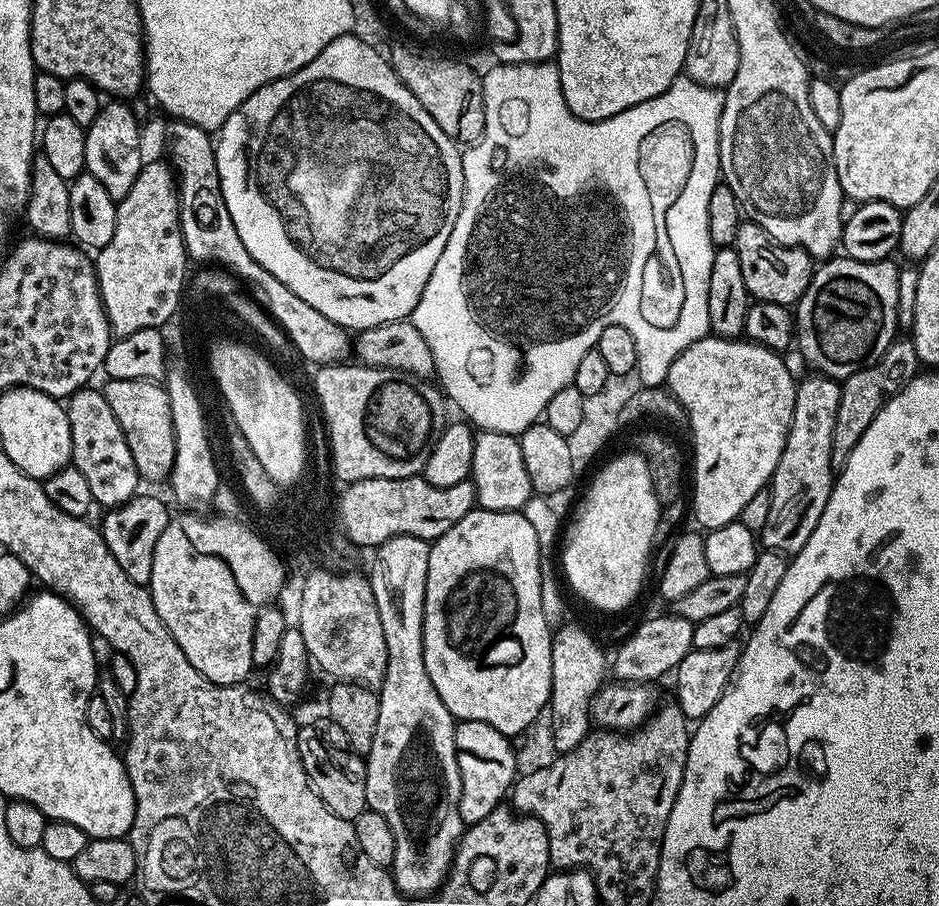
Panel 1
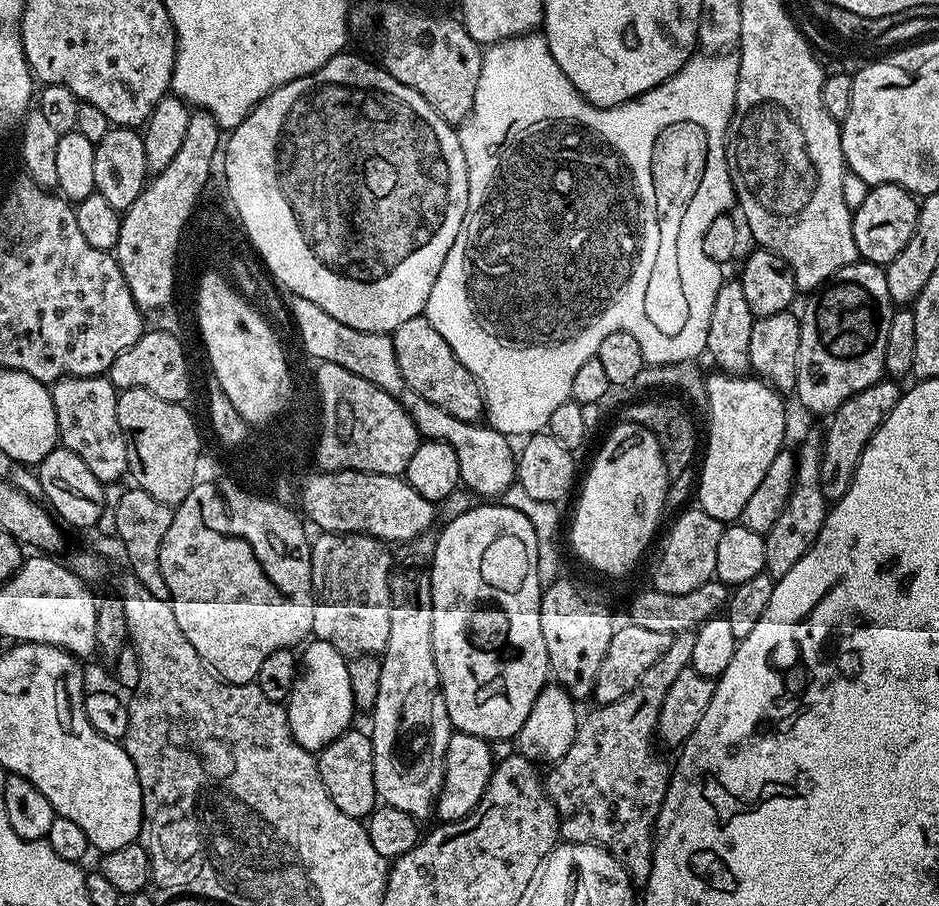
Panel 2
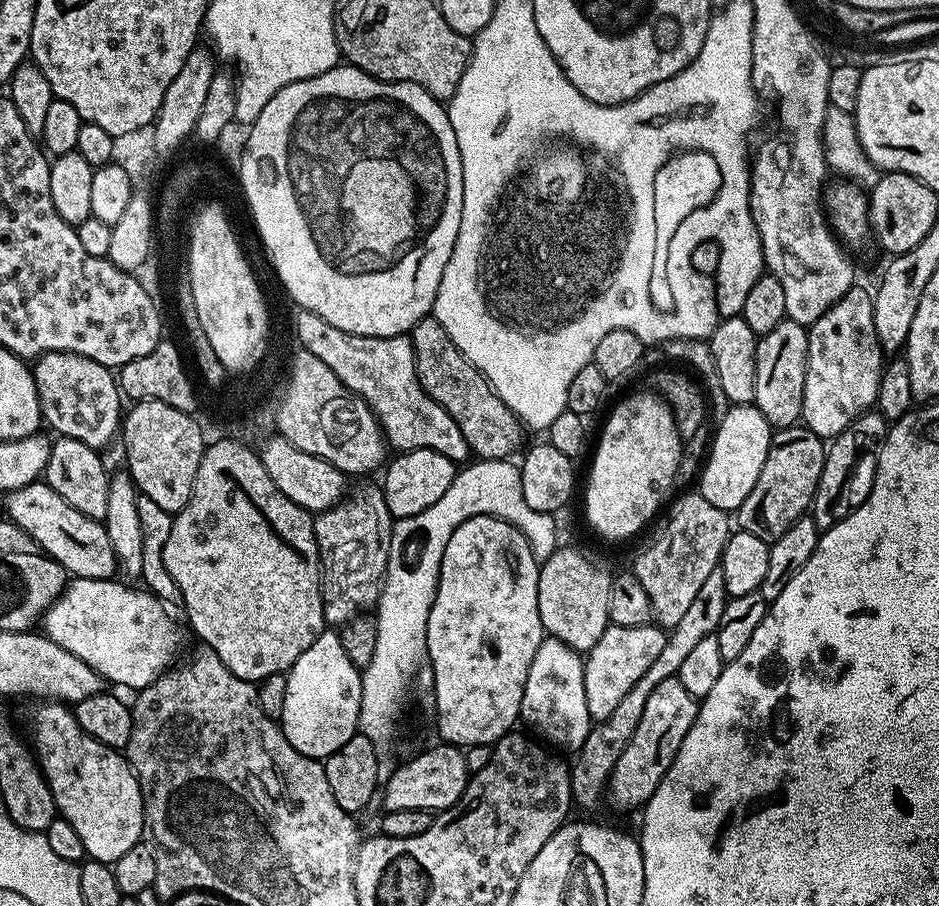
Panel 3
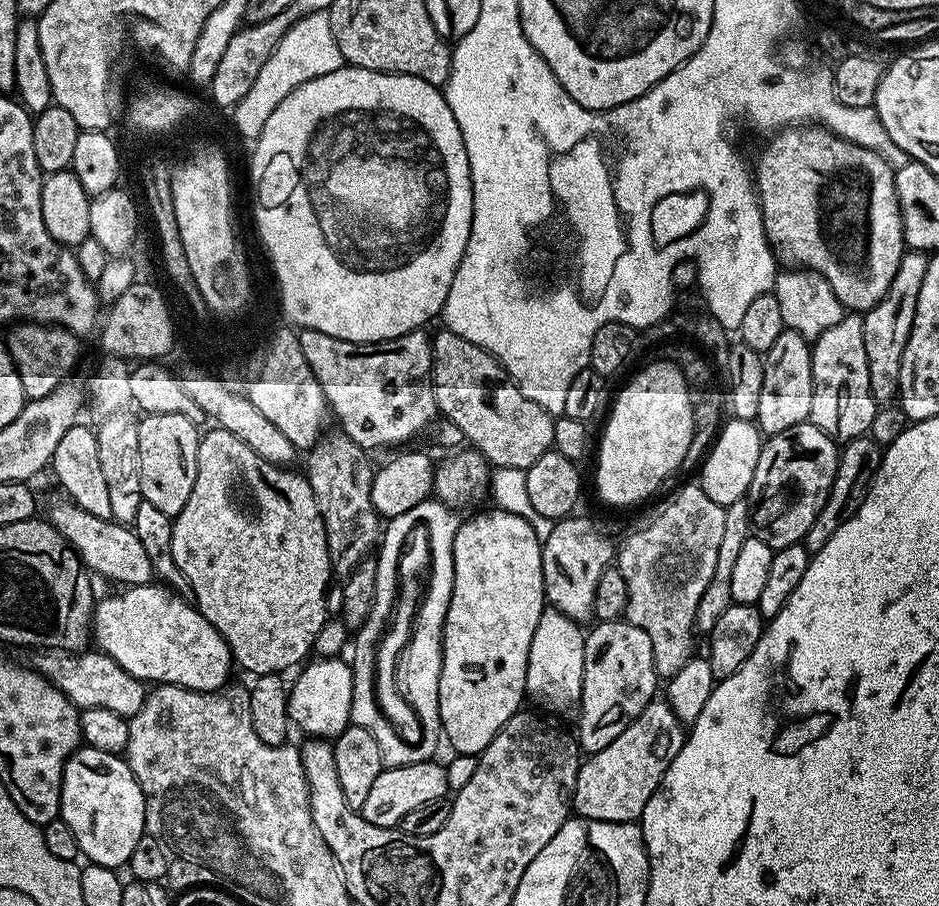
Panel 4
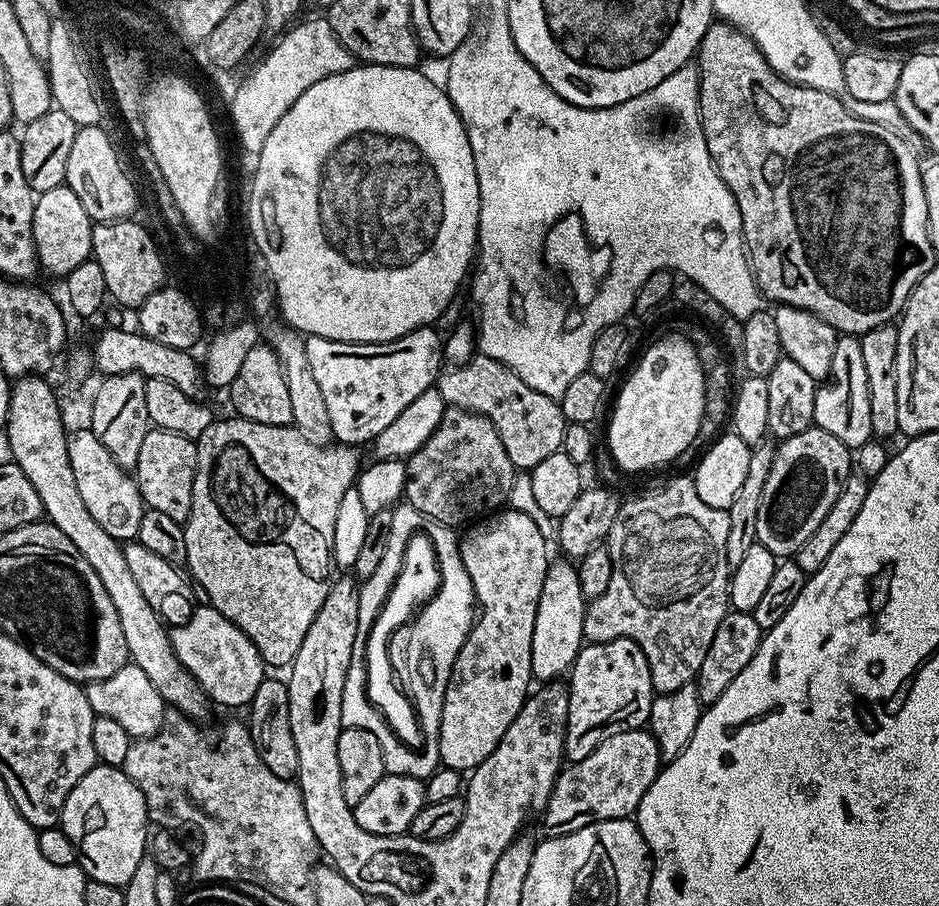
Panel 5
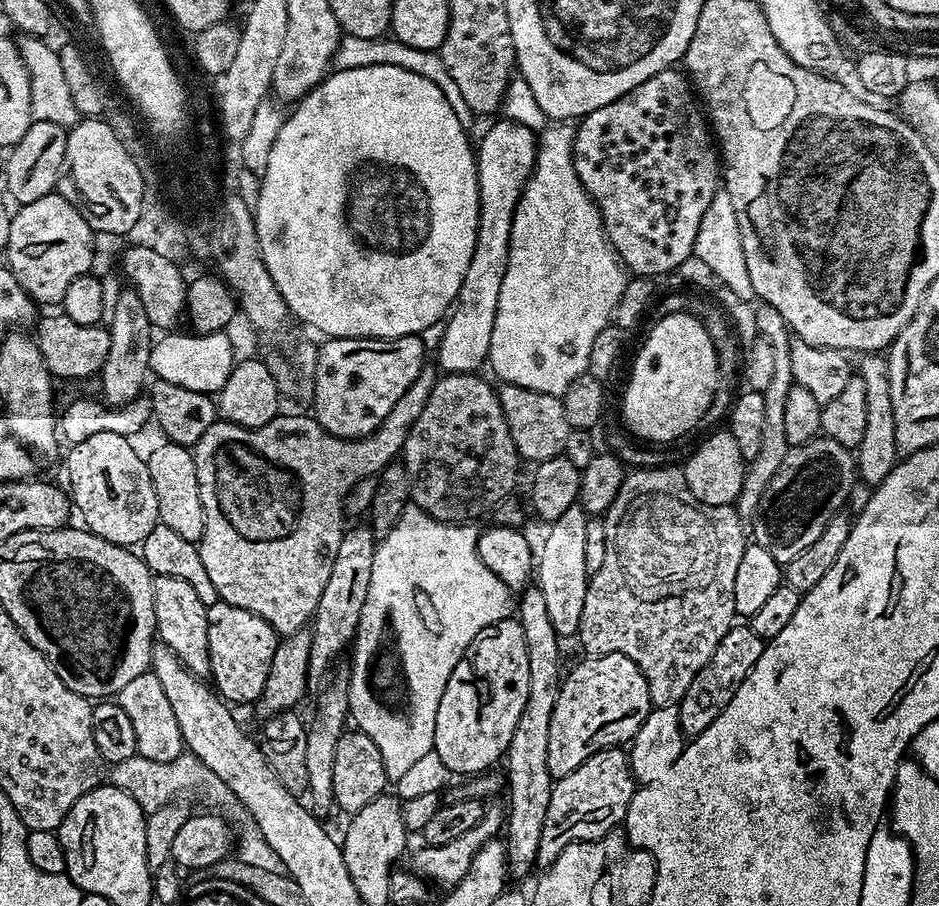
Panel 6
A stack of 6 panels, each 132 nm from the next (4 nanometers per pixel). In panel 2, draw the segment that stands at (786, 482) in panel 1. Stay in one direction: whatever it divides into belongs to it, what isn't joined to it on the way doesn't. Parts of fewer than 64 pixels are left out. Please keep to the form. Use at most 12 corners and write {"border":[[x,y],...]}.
{"border":[[821,445],[795,453],[796,482],[764,536],[765,569],[779,578],[812,548],[829,505]]}

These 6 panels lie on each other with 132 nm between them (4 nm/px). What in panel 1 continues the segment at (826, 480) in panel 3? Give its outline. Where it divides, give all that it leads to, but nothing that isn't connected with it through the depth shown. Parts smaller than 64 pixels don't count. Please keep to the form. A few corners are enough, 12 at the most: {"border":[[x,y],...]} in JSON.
{"border":[[897,338],[840,384],[832,466],[839,470],[878,410],[922,365]]}

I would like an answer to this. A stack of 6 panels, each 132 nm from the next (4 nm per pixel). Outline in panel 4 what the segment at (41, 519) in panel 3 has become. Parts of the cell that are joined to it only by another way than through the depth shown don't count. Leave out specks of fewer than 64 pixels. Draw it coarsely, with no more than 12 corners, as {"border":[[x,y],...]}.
{"border":[[67,498],[50,523],[85,568],[120,586],[153,583],[131,527]]}

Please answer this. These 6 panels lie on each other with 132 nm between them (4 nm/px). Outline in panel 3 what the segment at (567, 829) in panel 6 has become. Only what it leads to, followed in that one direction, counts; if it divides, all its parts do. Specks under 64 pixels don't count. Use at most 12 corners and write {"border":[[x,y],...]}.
{"border":[[658,682],[610,774],[606,800],[639,809],[670,770],[700,704]]}

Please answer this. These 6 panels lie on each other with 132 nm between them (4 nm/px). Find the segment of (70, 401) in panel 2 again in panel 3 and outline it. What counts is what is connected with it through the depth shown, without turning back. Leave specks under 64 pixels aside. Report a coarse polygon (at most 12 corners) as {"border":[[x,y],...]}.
{"border":[[73,352],[31,369],[43,423],[108,448],[122,426],[113,369]]}

